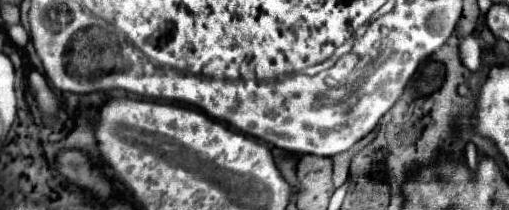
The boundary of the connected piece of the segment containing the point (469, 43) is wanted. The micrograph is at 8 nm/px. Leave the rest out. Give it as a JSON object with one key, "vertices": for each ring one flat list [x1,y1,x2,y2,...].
{"vertices":[[473,34,467,36,459,45,460,59,471,72,479,70,481,65,481,46]]}

